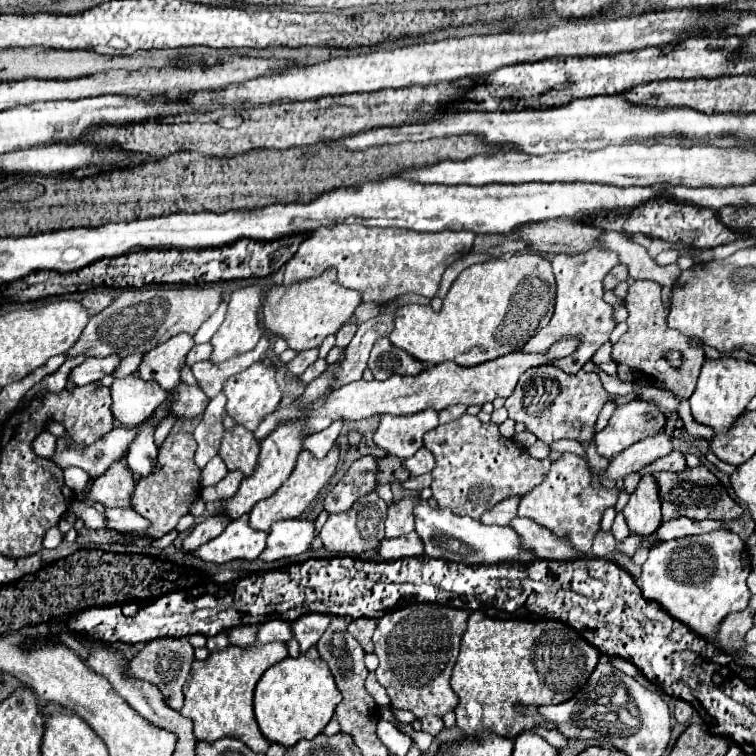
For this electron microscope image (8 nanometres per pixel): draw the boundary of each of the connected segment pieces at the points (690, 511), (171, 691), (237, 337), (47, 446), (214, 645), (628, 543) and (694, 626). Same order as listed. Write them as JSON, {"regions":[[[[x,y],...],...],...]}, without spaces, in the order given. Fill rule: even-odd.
{"regions":[[[[688,468],[684,472],[658,472],[656,474],[660,500],[662,500],[662,520],[672,520],[678,516],[686,516],[692,520],[730,520],[742,514],[742,506],[738,506],[720,484],[720,480],[706,468]]],[[[176,638],[152,640],[152,642],[148,642],[148,644],[130,660],[130,664],[128,664],[128,674],[156,684],[156,686],[162,690],[168,706],[174,708],[174,710],[180,710],[180,708],[182,708],[182,702],[184,702],[182,686],[184,686],[184,682],[188,680],[192,662],[194,662],[194,648],[192,648],[192,644],[188,642],[188,638],[180,638],[180,640],[176,640]]],[[[244,286],[244,288],[238,288],[232,292],[226,318],[224,318],[222,326],[218,328],[218,332],[210,340],[214,346],[214,352],[210,356],[212,362],[224,362],[224,360],[244,354],[256,346],[256,342],[262,336],[262,328],[258,324],[258,310],[260,310],[262,302],[264,302],[264,290],[260,286]]],[[[48,434],[48,438],[42,438],[42,446],[38,446],[36,454],[42,458],[52,458],[54,450],[56,450],[56,436]]],[[[220,632],[220,634],[212,636],[212,638],[208,638],[208,644],[206,644],[206,648],[208,648],[210,652],[222,650],[222,648],[226,648],[226,646],[230,646],[230,642],[228,642],[228,636],[226,636],[224,632]]],[[[628,536],[626,540],[622,540],[622,542],[616,542],[616,548],[618,550],[622,550],[622,552],[626,552],[628,556],[632,556],[634,552],[636,552],[636,548],[638,548],[638,536]]],[[[718,528],[700,536],[684,536],[656,544],[642,564],[638,584],[646,600],[658,602],[672,618],[686,624],[698,636],[714,638],[726,614],[748,606],[752,594],[746,578],[750,570],[748,550],[742,538],[728,528]]]]}

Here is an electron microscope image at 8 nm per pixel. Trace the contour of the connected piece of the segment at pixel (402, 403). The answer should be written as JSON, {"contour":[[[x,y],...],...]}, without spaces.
{"contour":[[[576,338],[560,340],[558,344],[552,346],[548,356],[528,356],[528,354],[514,352],[514,354],[506,354],[506,356],[500,356],[496,360],[490,360],[490,362],[484,362],[478,366],[458,366],[456,362],[442,362],[440,366],[430,366],[416,376],[392,376],[384,382],[378,382],[378,380],[350,382],[350,384],[344,384],[342,388],[336,388],[334,392],[330,392],[324,400],[318,400],[316,404],[306,406],[310,410],[306,432],[308,434],[320,432],[338,418],[364,420],[374,414],[414,414],[414,412],[420,412],[426,408],[432,408],[438,412],[438,410],[454,406],[454,404],[482,406],[484,402],[492,402],[498,396],[508,398],[514,392],[518,378],[528,368],[552,362],[554,358],[568,356],[576,350],[576,344],[578,344]]]}

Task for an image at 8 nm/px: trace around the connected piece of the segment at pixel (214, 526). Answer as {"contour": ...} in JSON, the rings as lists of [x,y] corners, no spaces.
{"contour":[[[220,514],[220,516],[212,516],[212,518],[206,518],[202,520],[200,524],[194,526],[192,534],[184,540],[184,552],[186,552],[186,546],[188,548],[198,548],[200,544],[216,538],[218,534],[224,532],[224,528],[230,524],[230,518],[226,514]]]}

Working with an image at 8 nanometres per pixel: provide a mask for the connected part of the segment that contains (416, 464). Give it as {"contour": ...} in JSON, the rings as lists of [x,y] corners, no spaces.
{"contour":[[[420,448],[414,456],[406,458],[404,460],[408,472],[412,476],[420,476],[420,474],[426,474],[426,472],[432,472],[434,468],[434,460],[432,460],[432,454],[426,450],[426,448]]]}

